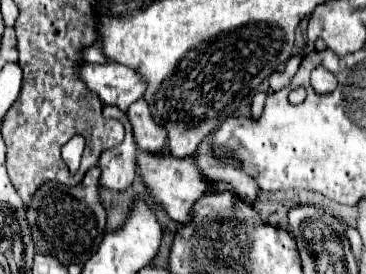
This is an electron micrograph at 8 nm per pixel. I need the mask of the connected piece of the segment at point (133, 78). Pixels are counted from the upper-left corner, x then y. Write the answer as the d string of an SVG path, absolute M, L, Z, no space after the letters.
M85 64L81 76L103 104L117 106L121 112L127 112L127 108L145 92L145 78L121 64Z

